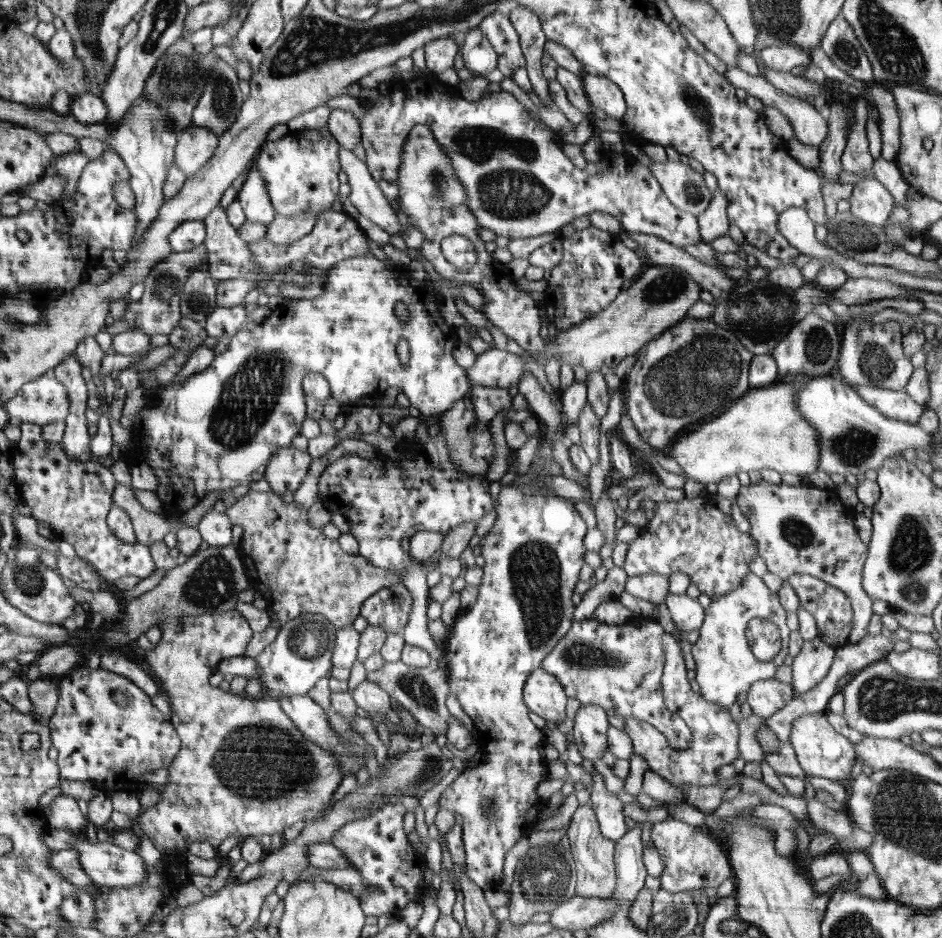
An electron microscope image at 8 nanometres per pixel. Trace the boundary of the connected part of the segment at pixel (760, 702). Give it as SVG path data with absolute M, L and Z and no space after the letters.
M776 679L757 681L747 693L753 714L760 718L770 718L794 700L792 688Z

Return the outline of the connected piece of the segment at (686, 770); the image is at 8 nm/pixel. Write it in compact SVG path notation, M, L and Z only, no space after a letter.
M672 634L663 635L663 643L666 648L665 675L661 678L661 688L665 694L666 707L692 729L692 746L686 750L676 750L668 744L668 739L655 726L638 718L625 719L625 731L629 733L633 741L634 754L642 756L646 760L649 769L662 778L682 788L684 784L692 786L716 786L718 784L718 768L732 765L738 758L738 725L732 719L727 708L707 702L694 692L688 681L688 670L684 664L684 658L680 644Z

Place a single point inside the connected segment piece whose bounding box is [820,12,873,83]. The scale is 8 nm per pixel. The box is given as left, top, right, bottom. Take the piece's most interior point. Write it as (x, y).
(839, 42)

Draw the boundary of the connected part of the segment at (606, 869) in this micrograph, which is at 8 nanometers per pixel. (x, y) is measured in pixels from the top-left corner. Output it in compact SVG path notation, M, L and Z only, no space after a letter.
M590 804L579 806L572 815L567 829L577 872L575 894L584 898L610 898L617 886L614 862L615 842L604 838L601 834L593 807Z

